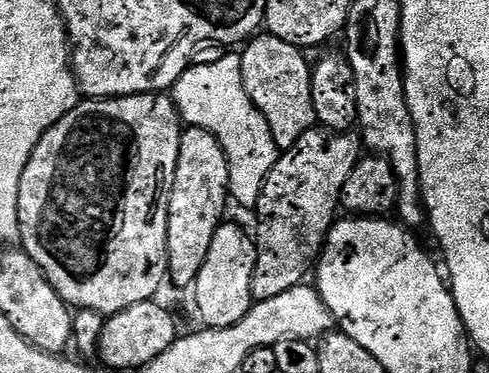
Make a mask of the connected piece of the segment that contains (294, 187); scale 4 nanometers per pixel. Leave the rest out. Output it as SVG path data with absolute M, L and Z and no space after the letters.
M310 129L291 149L285 150L272 167L258 200L258 258L252 279L255 301L276 299L284 291L303 284L306 272L315 268L330 227L339 212L344 183L352 175L364 146L353 132L331 133L329 129Z

